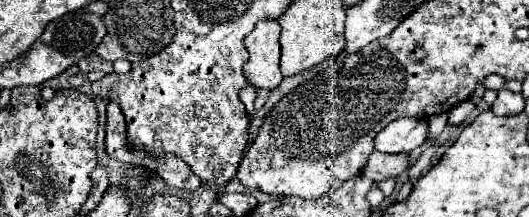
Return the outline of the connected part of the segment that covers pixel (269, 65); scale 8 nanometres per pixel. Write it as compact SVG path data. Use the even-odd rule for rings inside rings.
M262 20L244 38L250 52L244 64L244 76L254 88L272 90L282 82L280 74L280 24L276 20Z

